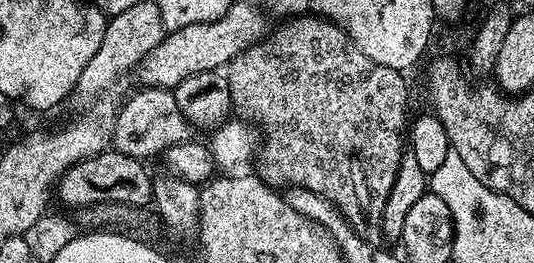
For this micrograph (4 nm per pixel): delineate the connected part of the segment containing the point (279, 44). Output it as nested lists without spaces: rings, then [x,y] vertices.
[[[303,18],[300,20],[303,21],[296,28],[287,28],[284,32],[277,33],[276,36],[268,35],[262,42],[249,46],[239,56],[234,56],[231,59],[230,65],[225,72],[225,79],[229,86],[232,109],[244,121],[250,122],[252,125],[260,124],[263,127],[263,136],[261,132],[261,143],[257,148],[257,164],[259,160],[257,175],[263,183],[270,184],[276,190],[282,189],[284,186],[294,186],[311,190],[313,194],[319,194],[321,198],[333,202],[333,206],[339,208],[342,216],[364,238],[378,237],[381,232],[381,214],[385,210],[387,196],[391,193],[391,187],[399,169],[399,159],[405,155],[404,132],[408,120],[406,112],[407,84],[403,81],[403,78],[405,78],[404,73],[393,70],[389,66],[381,66],[377,62],[373,62],[347,37],[347,31],[344,28],[340,28],[338,24],[326,22],[321,18]]]

